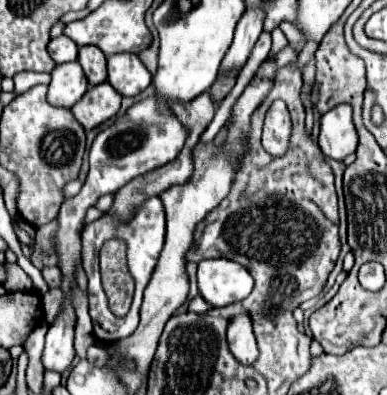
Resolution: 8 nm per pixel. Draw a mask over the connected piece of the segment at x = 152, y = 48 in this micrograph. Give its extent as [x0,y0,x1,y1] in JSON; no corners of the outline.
[138,34,158,74]

